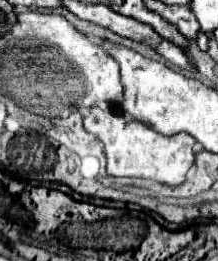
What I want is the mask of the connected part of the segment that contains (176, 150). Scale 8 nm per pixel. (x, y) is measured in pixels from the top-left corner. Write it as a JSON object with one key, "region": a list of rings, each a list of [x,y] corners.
{"region":[[[91,107],[89,115],[83,119],[83,125],[91,135],[103,141],[107,155],[107,173],[115,177],[143,177],[167,185],[179,185],[185,181],[185,173],[195,161],[195,139],[187,133],[171,137],[159,135],[157,131],[139,121],[123,119],[121,115],[115,115],[101,107]]]}

